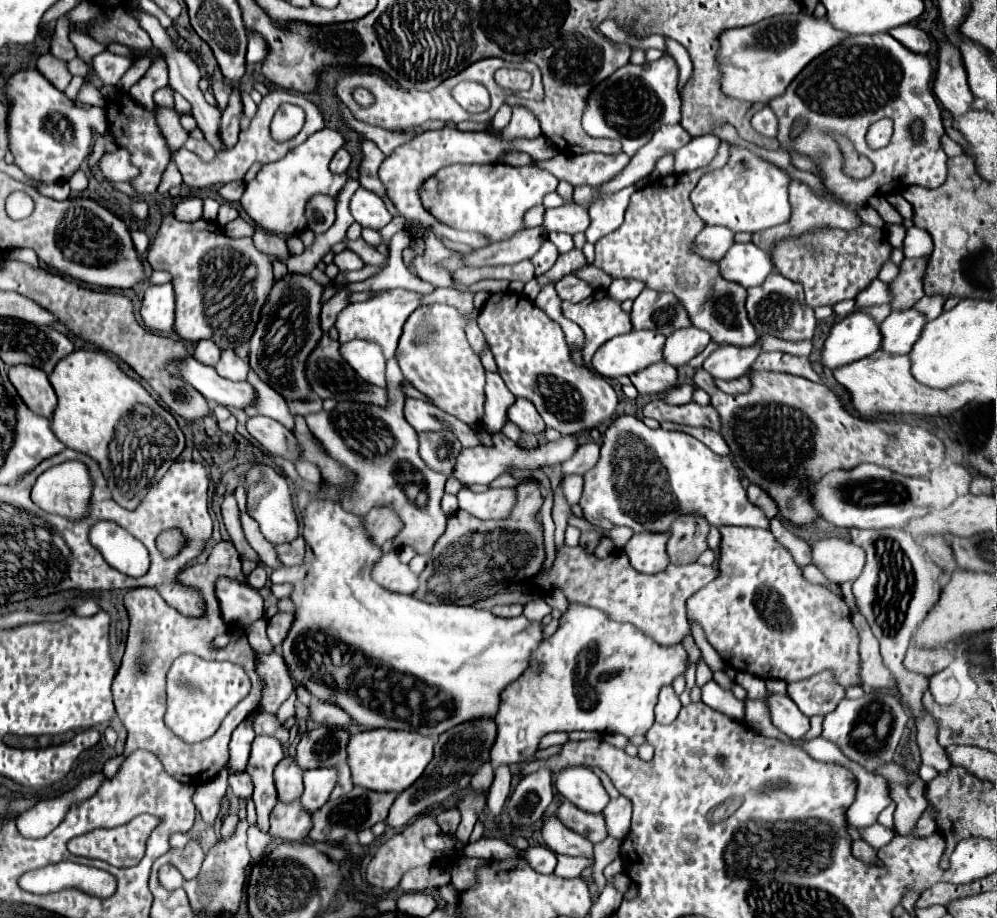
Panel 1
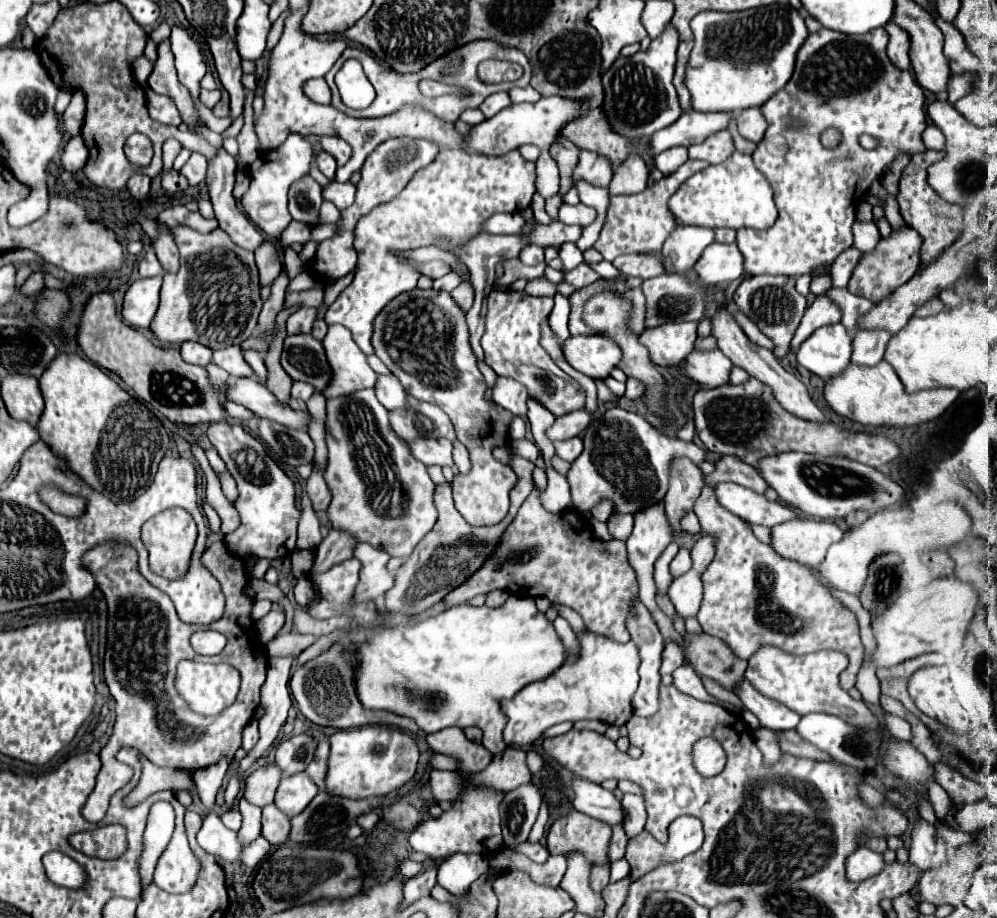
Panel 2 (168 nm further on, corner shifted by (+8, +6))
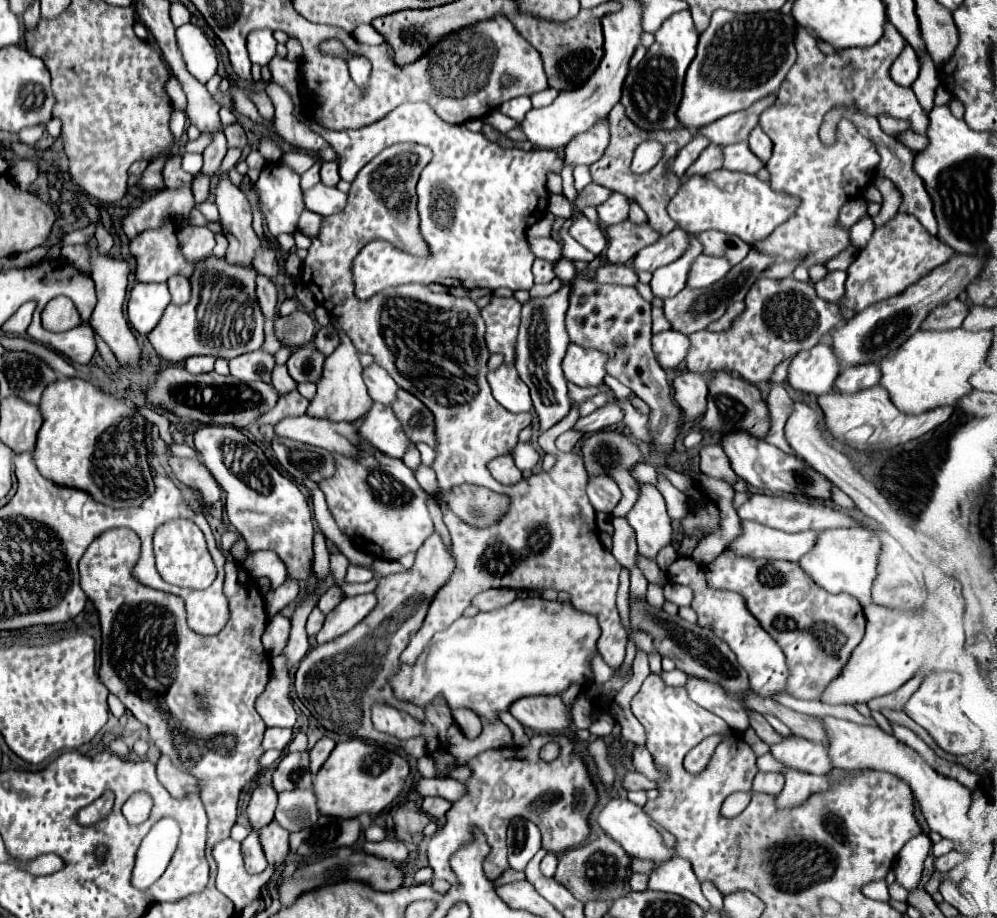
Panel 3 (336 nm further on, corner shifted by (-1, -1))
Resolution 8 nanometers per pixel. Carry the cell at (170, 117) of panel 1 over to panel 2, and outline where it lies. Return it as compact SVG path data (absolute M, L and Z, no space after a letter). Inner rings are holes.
M170 138L170 140L164 142L164 172L172 168L172 162L174 162L174 158L178 156L180 150L182 150L182 144L180 144L178 140Z

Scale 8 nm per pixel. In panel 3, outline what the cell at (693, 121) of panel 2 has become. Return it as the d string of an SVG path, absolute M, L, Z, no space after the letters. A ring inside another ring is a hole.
M775 95L757 101L755 105L751 105L751 109L729 113L727 117L721 117L719 121L705 125L703 129L697 129L697 135L707 137L709 143L715 143L715 145L721 145L721 147L731 145L731 143L739 143L739 141L747 141L751 129L759 121L761 111L767 109L773 101L775 101Z

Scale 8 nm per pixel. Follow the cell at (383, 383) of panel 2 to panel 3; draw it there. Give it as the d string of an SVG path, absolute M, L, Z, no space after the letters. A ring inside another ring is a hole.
M373 365L373 367L365 369L363 377L365 377L367 389L369 389L369 395L373 397L373 401L383 403L387 407L395 401L399 385L391 379L391 375L387 371L383 371L379 365Z

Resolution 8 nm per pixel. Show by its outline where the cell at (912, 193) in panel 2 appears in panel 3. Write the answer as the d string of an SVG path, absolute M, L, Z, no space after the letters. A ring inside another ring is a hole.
M833 109L833 111L827 115L825 125L827 125L827 123L829 123L829 125L831 125L831 123L837 123L837 121L839 121L841 117L845 117L845 115L857 125L859 133L867 135L867 137L875 143L875 147L877 147L877 151L879 151L879 155L881 155L881 163L879 163L879 169L877 169L877 171L879 171L883 177L891 179L891 181L895 183L895 187L899 189L901 197L903 197L903 201L901 201L901 205L899 205L899 213L915 215L915 217L919 219L919 223L921 223L931 235L937 235L937 221L935 221L931 197L929 197L929 193L925 191L923 179L921 179L921 177L915 173L915 169L913 169L913 161L915 161L917 153L911 151L909 147L905 147L905 145L903 145L901 141L897 141L895 137L885 135L885 133L881 131L879 121L877 121L875 117L867 117L867 115L861 115L861 113L855 113L855 111L847 111L847 109Z

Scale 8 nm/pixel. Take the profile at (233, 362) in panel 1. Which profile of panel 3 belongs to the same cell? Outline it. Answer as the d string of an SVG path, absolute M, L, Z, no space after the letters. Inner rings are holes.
M253 351L243 357L235 357L229 361L231 375L235 375L241 381L265 381L271 383L271 371L273 371L275 359L271 353L265 351Z

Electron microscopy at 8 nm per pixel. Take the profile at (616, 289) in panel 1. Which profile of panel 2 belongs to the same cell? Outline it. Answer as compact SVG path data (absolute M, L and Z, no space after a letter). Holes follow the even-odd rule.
M658 252L656 254L626 254L626 256L618 256L612 264L626 276L654 278L654 276L664 272L662 256Z

